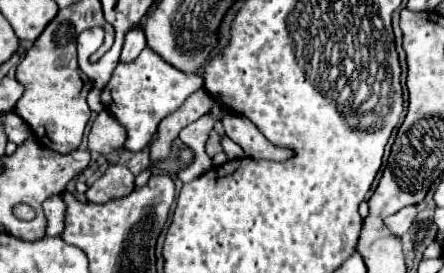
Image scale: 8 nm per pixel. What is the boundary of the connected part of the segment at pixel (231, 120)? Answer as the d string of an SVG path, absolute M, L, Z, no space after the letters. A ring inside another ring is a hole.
M228 114L222 118L222 126L224 132L230 140L234 140L236 144L242 146L246 156L252 158L268 158L273 161L284 161L288 154L288 150L284 148L276 148L274 144L270 144L264 134L244 116L238 114Z

